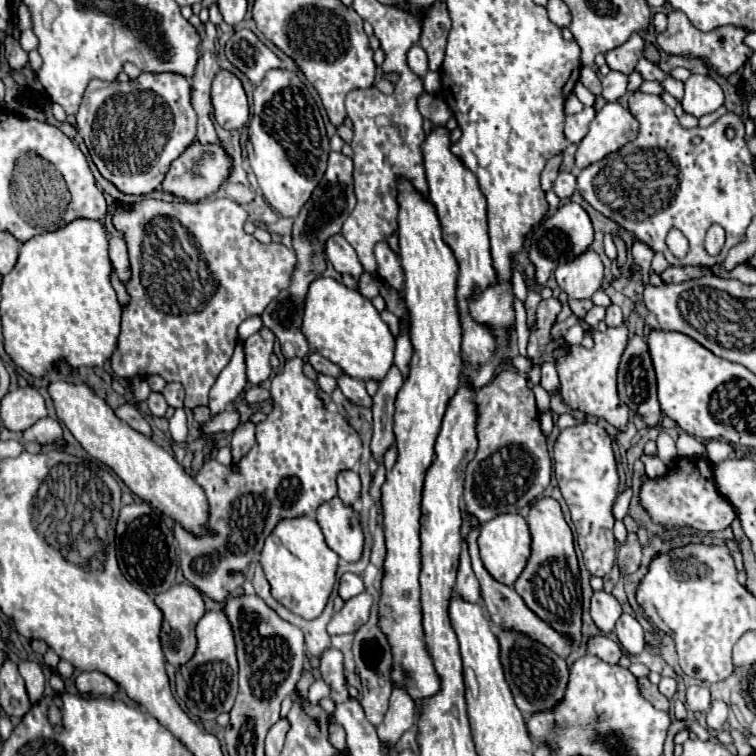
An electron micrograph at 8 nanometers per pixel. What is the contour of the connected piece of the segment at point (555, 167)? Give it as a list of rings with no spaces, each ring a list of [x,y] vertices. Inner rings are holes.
[[[556,154],[552,156],[548,162],[546,162],[546,168],[542,172],[542,190],[550,190],[556,176],[558,176],[558,170],[560,170],[560,164],[562,164],[562,154]]]

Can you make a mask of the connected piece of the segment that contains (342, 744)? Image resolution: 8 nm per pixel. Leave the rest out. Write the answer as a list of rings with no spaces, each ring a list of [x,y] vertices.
[[[330,722],[330,740],[332,744],[336,744],[336,748],[344,750],[346,748],[346,734],[344,734],[344,728],[336,722]]]

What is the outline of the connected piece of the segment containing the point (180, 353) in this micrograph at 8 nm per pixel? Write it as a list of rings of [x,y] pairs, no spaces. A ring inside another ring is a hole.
[[[142,198],[130,204],[130,208],[118,208],[112,216],[112,224],[124,234],[130,254],[132,278],[126,284],[130,292],[130,304],[122,312],[122,330],[118,338],[118,348],[112,354],[112,370],[128,380],[132,376],[160,374],[166,382],[180,382],[186,390],[186,408],[194,410],[198,406],[208,406],[208,392],[214,386],[218,374],[228,364],[234,346],[238,342],[238,326],[254,316],[262,314],[266,306],[278,296],[280,290],[288,286],[296,256],[284,244],[260,244],[254,236],[244,232],[246,214],[240,204],[228,198],[202,200],[202,202],[162,202],[154,198]],[[158,216],[176,218],[186,226],[202,258],[176,258],[176,254],[164,254],[152,234],[152,220]]]

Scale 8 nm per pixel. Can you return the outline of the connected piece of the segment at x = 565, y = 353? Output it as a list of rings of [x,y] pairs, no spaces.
[[[626,326],[620,328],[608,328],[606,332],[594,334],[594,348],[586,350],[584,346],[568,344],[566,340],[560,340],[558,346],[552,352],[560,384],[562,384],[562,400],[570,410],[580,410],[588,416],[602,418],[610,424],[614,424],[618,430],[628,424],[630,408],[618,398],[616,392],[616,372],[620,364],[620,356],[628,342],[628,330]]]

